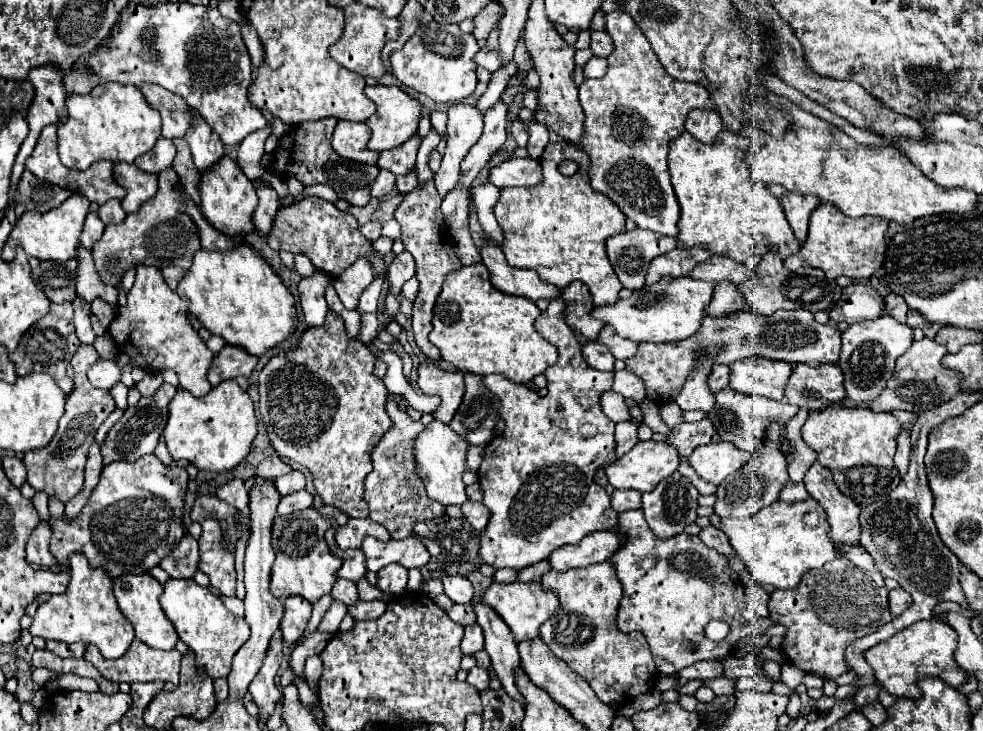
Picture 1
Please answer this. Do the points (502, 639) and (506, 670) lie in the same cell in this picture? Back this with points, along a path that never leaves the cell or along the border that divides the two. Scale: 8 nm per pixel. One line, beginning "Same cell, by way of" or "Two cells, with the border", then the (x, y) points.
Same cell, by way of (506, 655)

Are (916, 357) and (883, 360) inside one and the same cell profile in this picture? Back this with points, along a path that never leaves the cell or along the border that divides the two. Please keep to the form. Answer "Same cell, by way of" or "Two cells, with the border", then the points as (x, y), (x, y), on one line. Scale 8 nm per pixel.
Two cells, with the border (868, 406), (871, 402), (875, 402), (876, 397), (884, 391), (888, 379), (892, 378), (896, 361), (910, 350), (913, 341)

